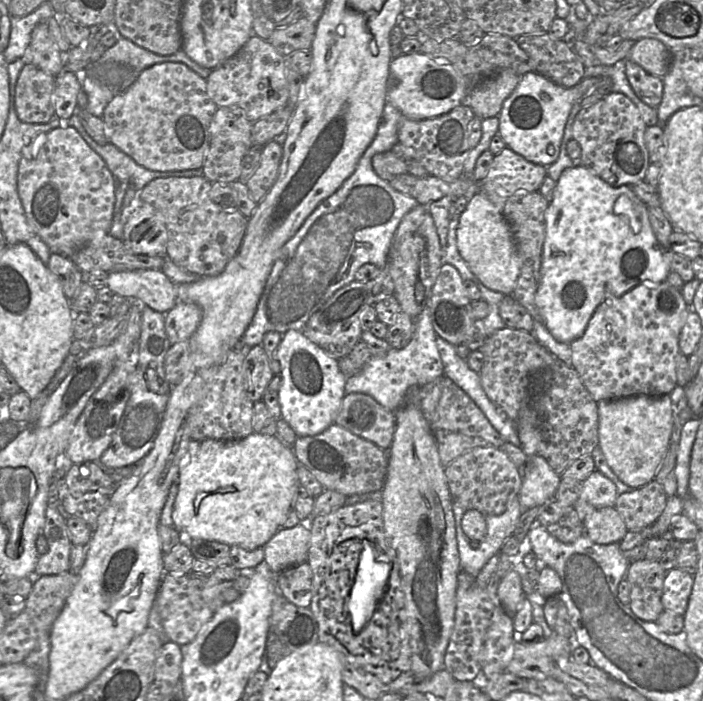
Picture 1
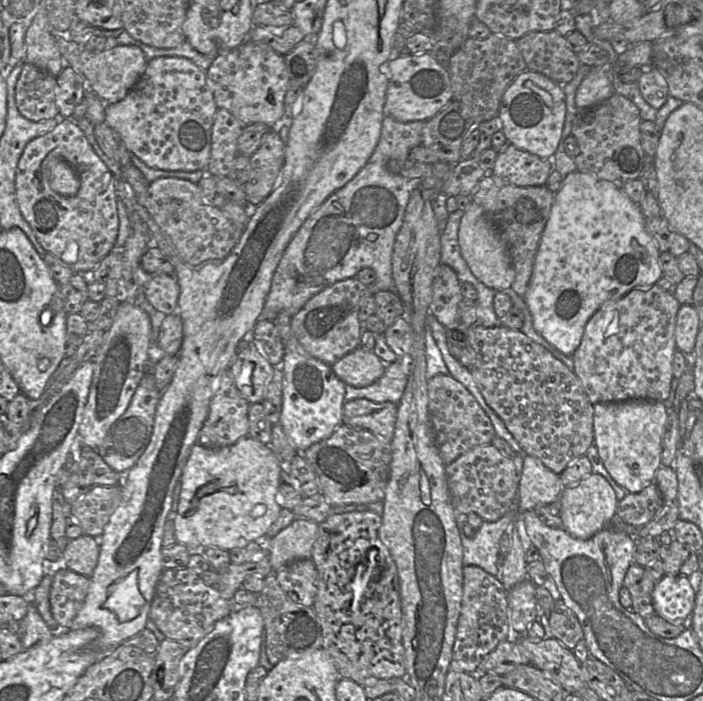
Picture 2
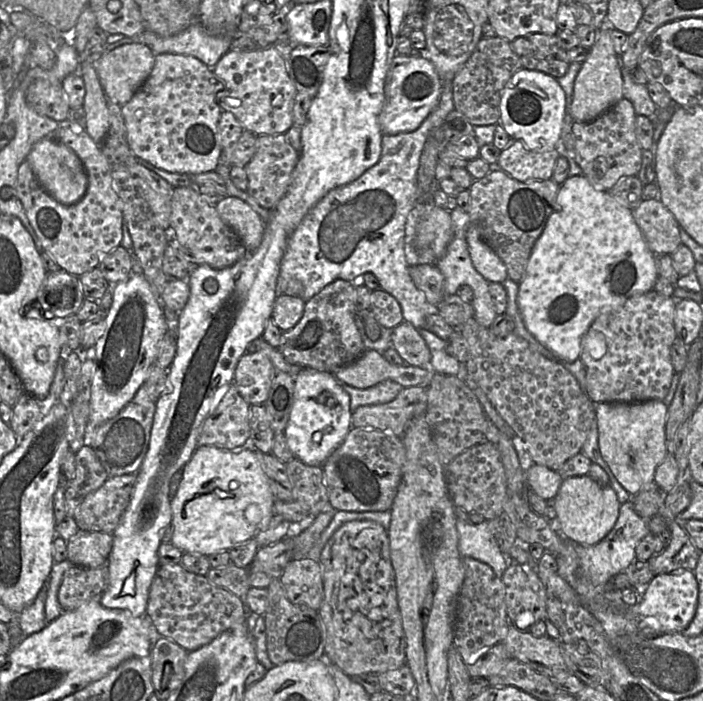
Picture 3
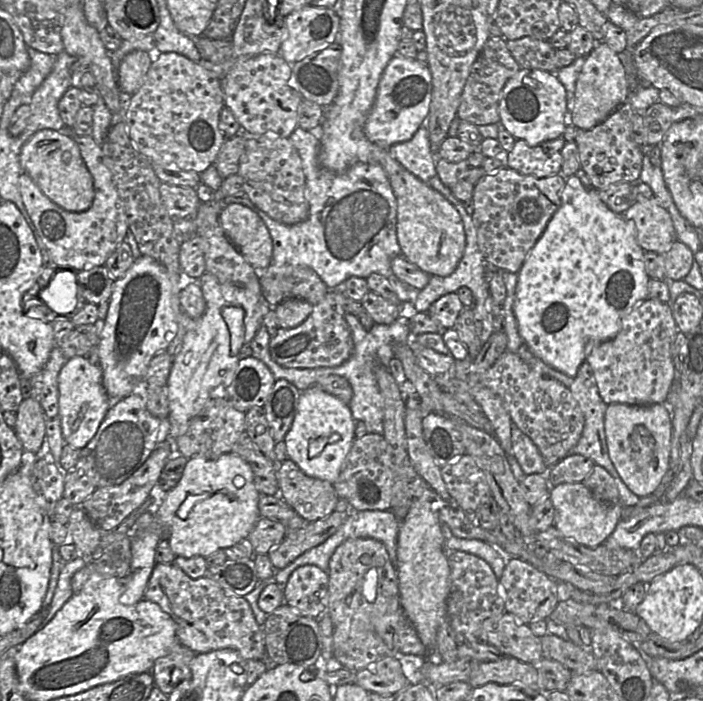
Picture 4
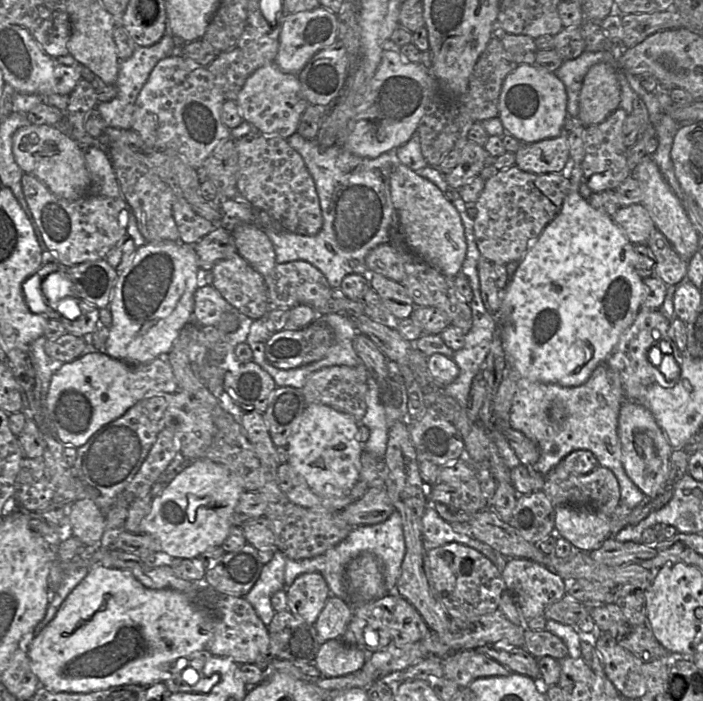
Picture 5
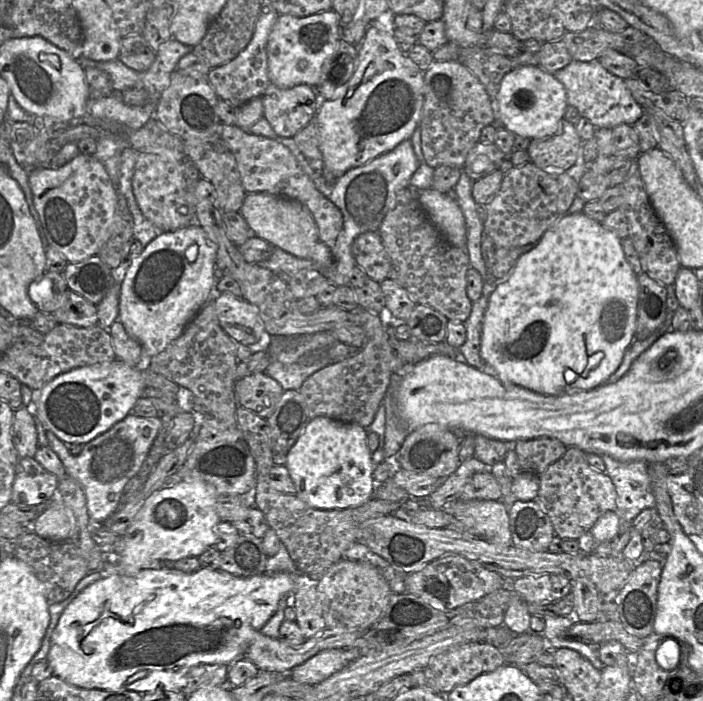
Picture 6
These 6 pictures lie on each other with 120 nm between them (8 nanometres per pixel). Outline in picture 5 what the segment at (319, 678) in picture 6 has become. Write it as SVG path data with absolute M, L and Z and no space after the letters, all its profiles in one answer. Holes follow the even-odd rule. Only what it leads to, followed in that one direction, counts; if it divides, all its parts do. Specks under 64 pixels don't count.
M332 639L322 642L313 664L323 677L340 677L360 670L366 659L367 653L356 645Z

